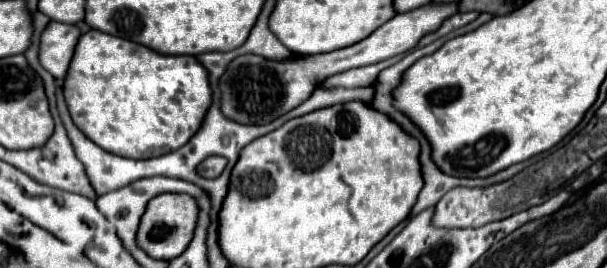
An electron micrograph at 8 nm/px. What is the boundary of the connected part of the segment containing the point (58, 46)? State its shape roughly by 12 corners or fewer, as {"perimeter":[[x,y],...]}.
{"perimeter":[[49,22],[41,32],[39,62],[63,78],[79,28]]}

